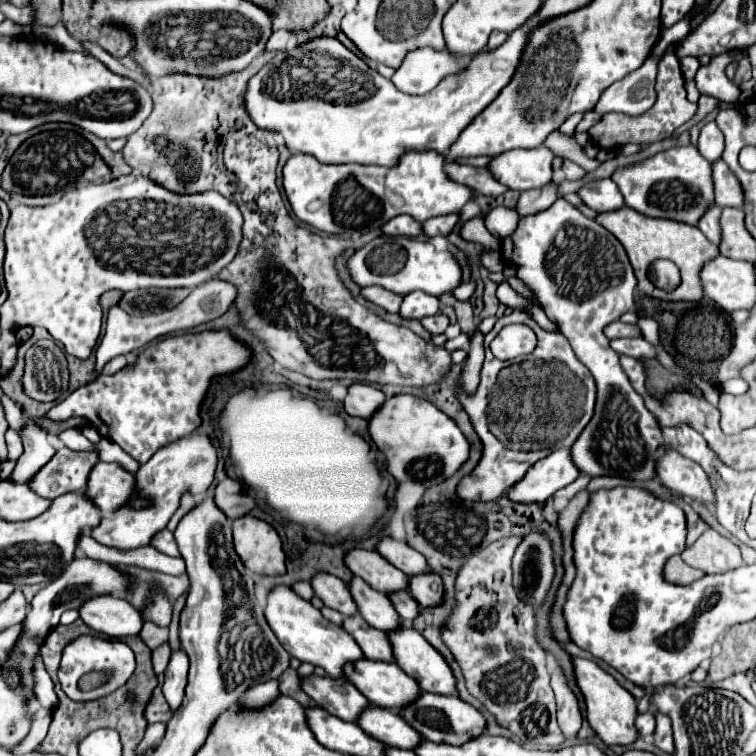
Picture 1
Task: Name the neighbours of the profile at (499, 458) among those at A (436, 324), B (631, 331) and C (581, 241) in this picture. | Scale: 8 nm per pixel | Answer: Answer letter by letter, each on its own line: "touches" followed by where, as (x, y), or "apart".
A: apart
B: apart
C: touches (592, 377)

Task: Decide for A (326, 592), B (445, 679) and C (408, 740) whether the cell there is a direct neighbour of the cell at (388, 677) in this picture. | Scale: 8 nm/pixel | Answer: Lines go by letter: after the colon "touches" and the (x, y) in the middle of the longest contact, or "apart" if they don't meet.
A: apart
B: touches (409, 675)
C: touches (383, 707)

